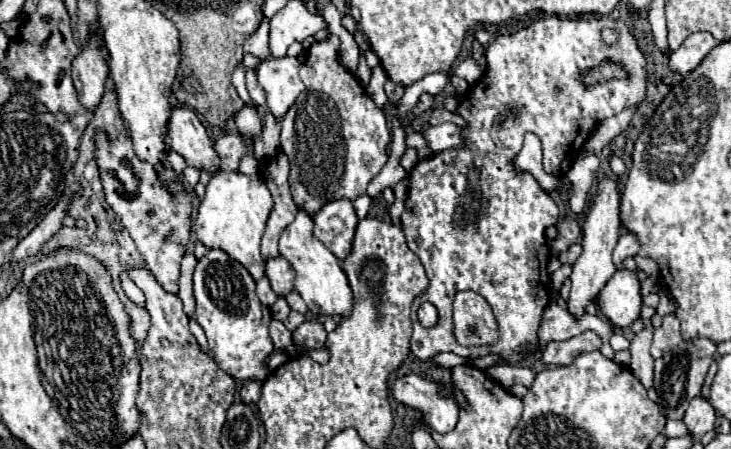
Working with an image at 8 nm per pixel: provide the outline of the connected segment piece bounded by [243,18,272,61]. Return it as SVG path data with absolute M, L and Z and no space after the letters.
M265 18L261 22L261 26L257 28L257 32L251 38L247 38L247 42L243 44L243 52L245 54L250 53L258 57L261 61L272 58L269 48L269 30L269 20Z

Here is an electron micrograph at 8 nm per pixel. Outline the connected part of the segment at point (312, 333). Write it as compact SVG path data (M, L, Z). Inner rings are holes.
M305 320L295 332L293 332L293 342L305 348L323 348L327 340L327 332L321 322L317 320Z

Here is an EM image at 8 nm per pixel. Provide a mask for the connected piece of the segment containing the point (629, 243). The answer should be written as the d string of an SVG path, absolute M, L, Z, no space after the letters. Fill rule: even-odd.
M623 234L623 236L619 238L615 250L613 250L613 262L615 262L615 266L617 266L617 268L623 268L621 262L623 262L627 256L635 256L637 252L639 252L639 242L637 242L637 238L635 238L633 234Z

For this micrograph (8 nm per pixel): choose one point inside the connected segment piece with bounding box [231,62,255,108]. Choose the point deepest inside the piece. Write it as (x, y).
(238, 79)

